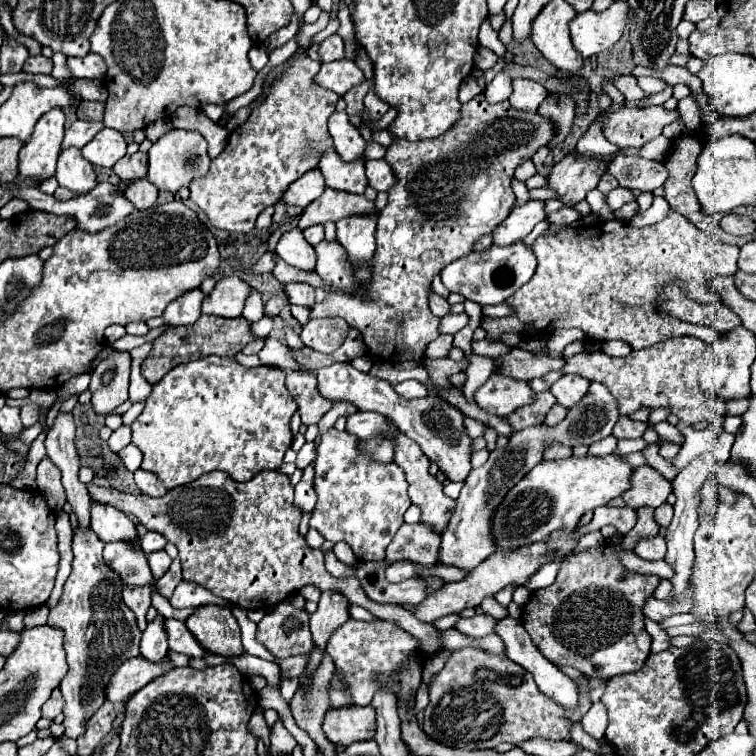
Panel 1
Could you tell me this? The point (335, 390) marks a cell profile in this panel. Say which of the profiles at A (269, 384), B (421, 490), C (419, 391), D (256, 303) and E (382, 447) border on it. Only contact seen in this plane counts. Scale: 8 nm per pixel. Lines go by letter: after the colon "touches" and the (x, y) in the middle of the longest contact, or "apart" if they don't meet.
A: apart
B: touches (416, 443)
C: touches (404, 397)
D: apart
E: touches (379, 413)

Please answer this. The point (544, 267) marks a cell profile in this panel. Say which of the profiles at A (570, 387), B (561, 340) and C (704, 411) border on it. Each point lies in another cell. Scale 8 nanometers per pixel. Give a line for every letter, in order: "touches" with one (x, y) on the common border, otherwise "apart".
A: apart
B: touches (570, 328)
C: touches (668, 338)

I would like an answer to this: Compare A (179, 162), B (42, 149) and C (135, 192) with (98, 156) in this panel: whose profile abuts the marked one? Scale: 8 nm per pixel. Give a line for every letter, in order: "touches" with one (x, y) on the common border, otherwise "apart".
A: apart
B: apart
C: apart

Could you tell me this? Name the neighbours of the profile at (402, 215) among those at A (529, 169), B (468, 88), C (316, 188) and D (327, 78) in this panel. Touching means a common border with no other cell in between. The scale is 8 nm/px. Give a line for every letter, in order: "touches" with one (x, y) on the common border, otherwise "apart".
A: touches (519, 165)
B: touches (472, 97)
C: apart
D: apart

